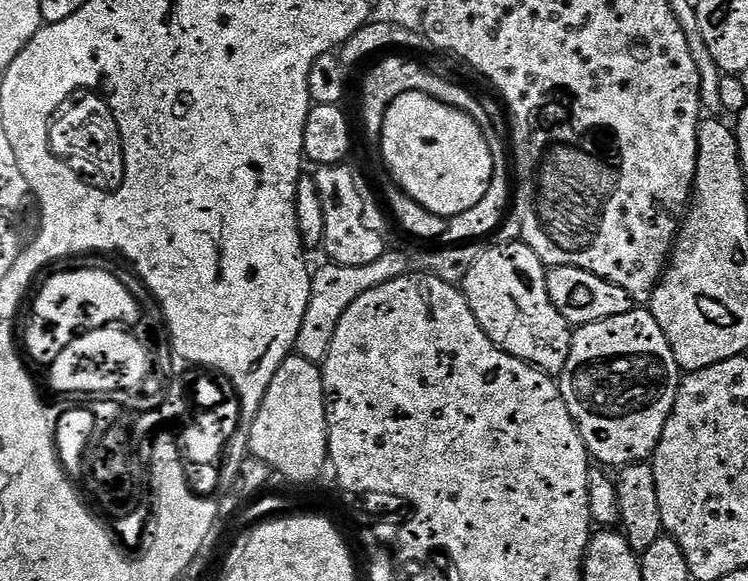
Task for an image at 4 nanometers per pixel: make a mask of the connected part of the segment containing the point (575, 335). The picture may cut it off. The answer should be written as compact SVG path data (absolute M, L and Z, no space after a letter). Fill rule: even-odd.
M633 310L593 324L579 325L572 333L566 366L558 373L560 393L588 447L589 457L609 464L613 470L647 461L656 451L662 430L666 430L666 422L674 410L681 379L682 371L671 344L648 310Z

